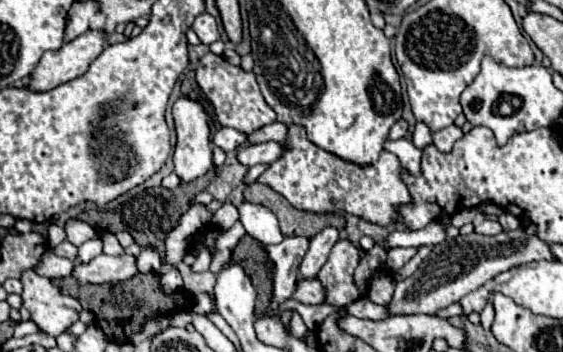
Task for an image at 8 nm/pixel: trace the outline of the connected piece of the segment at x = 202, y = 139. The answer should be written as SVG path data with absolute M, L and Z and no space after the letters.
M180 97L174 103L172 115L174 115L174 123L176 123L176 133L178 133L178 143L176 143L176 151L174 151L174 171L180 177L180 183L192 183L194 179L208 173L212 167L208 119L206 119L202 105L198 101L192 101L186 97Z

